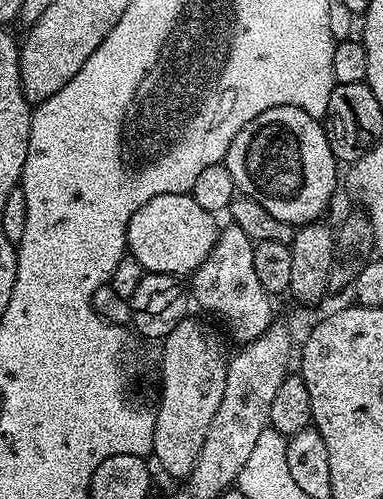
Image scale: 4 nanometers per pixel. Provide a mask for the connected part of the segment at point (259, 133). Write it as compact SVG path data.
M276 106L252 118L236 134L224 163L243 197L255 200L272 217L293 226L321 221L334 187L340 184L340 164L330 149L323 121L296 106Z

